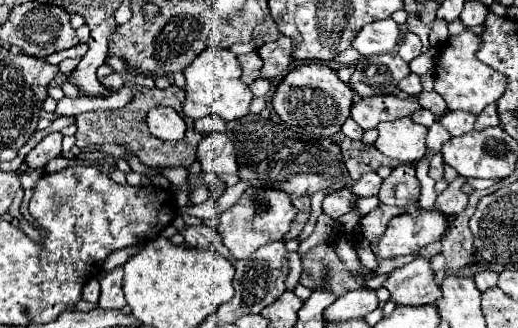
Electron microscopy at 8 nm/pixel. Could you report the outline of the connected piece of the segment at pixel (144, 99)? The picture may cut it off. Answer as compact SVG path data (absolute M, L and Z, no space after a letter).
M139 87L139 91L141 93L137 93L135 97L133 97L133 101L129 103L129 105L125 105L123 109L117 109L117 111L91 111L91 113L83 113L83 115L79 115L77 117L77 147L87 147L87 145L105 145L105 143L121 143L121 145L125 145L129 151L133 151L139 159L141 159L141 163L145 163L145 165L153 165L155 169L161 169L161 167L185 167L185 169L189 169L191 165L193 165L193 161L197 161L197 147L199 147L199 141L203 139L199 133L195 133L193 131L193 121L191 119L187 119L185 117L185 123L187 123L187 137L183 137L181 141L161 141L161 139L157 139L157 137L153 137L151 133L149 133L149 129L147 129L147 123L145 123L145 119L141 117L141 115L147 115L147 111L151 109L151 107L159 107L159 105L163 105L163 107L173 107L175 111L179 111L181 115L183 115L183 111L181 111L181 101L183 101L183 97L181 97L181 93L179 93L179 89L175 87L175 91L173 89L147 89L147 87Z

